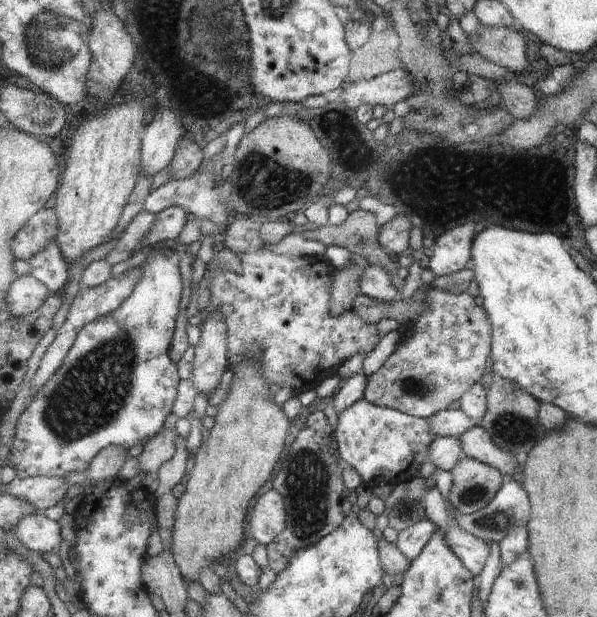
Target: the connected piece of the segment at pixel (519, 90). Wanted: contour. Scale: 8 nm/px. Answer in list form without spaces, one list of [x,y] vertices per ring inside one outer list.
[[[509,81],[498,84],[502,94],[503,106],[515,119],[529,120],[538,109],[539,96],[533,86]]]

